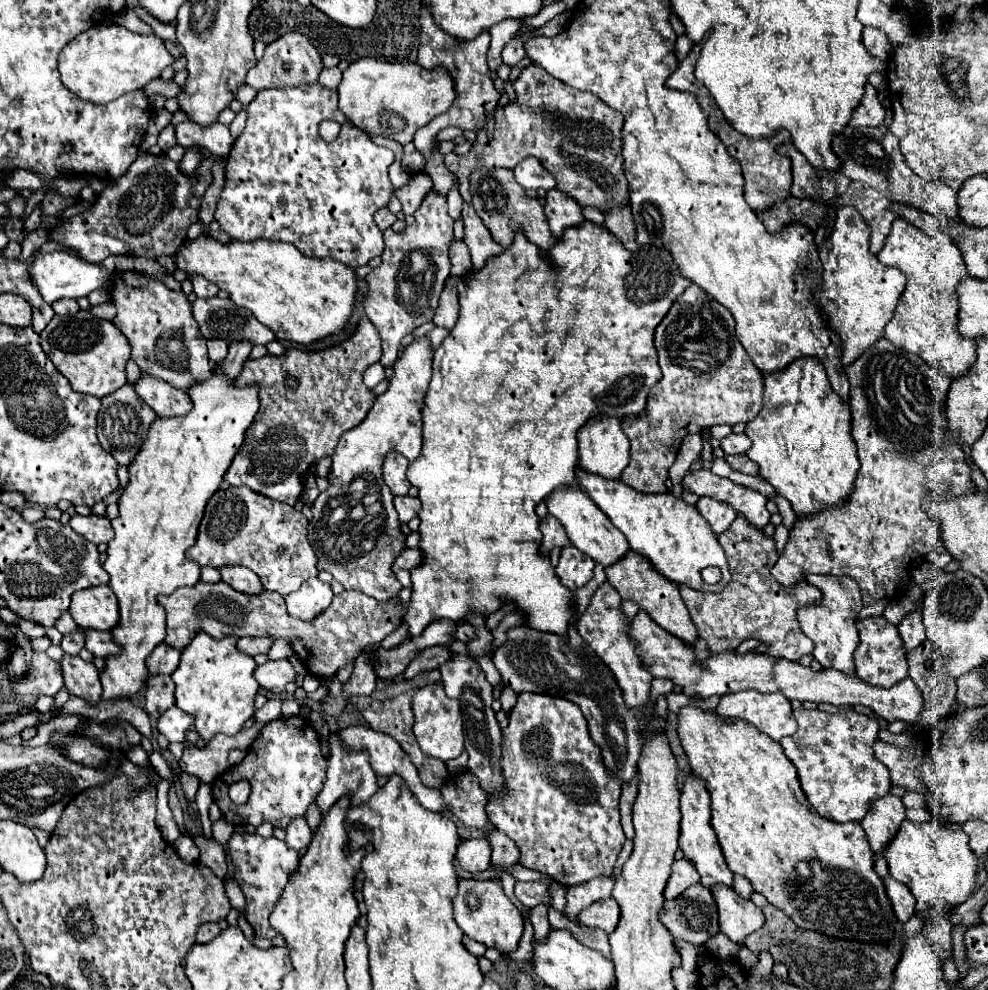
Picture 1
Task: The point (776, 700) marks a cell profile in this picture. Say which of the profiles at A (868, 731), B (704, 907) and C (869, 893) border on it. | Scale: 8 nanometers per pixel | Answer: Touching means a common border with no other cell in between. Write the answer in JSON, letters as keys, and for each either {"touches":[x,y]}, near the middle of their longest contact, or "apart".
{"A":{"touches":[796,728]},"B":"apart","C":{"touches":[748,723]}}

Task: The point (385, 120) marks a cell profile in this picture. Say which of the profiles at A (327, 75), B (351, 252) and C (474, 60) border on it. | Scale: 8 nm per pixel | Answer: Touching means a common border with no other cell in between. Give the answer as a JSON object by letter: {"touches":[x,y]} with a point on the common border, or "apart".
{"A":{"touches":[340,81]},"B":{"touches":[338,107]},"C":{"touches":[449,76]}}

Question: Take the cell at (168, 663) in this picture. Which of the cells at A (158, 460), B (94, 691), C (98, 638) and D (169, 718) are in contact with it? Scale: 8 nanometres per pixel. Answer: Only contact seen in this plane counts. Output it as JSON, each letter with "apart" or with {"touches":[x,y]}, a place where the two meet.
{"A":{"touches":[150,654]},"B":"apart","C":"apart","D":"apart"}

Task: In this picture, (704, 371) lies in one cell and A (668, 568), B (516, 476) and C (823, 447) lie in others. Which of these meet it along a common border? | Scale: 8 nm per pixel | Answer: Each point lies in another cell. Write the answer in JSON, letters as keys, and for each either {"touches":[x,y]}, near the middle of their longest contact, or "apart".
{"A":{"touches":[640,490]},"B":{"touches":[656,355]},"C":{"touches":[762,399]}}

